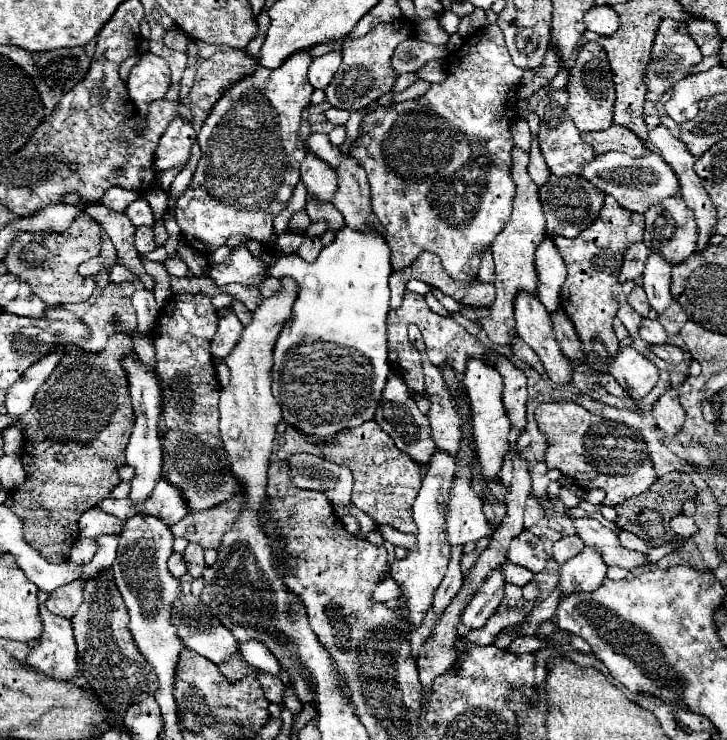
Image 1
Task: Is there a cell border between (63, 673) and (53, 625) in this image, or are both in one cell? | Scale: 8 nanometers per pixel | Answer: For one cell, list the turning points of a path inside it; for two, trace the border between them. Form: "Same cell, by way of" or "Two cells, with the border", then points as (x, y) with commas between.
Same cell, by way of (65, 649)

